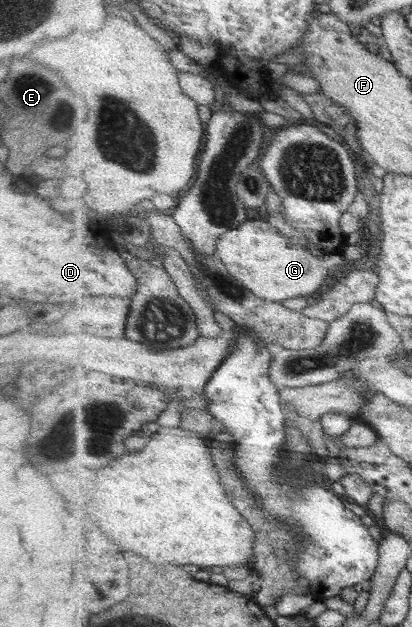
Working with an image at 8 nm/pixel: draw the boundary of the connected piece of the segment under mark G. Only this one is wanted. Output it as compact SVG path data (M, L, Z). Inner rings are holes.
M247 221L243 226L227 232L218 241L217 256L229 267L229 271L241 279L259 297L283 302L292 297L309 298L325 283L331 283L335 271L346 262L344 255L324 255L322 260L305 248L293 245L281 235L279 228L271 227L267 221Z

